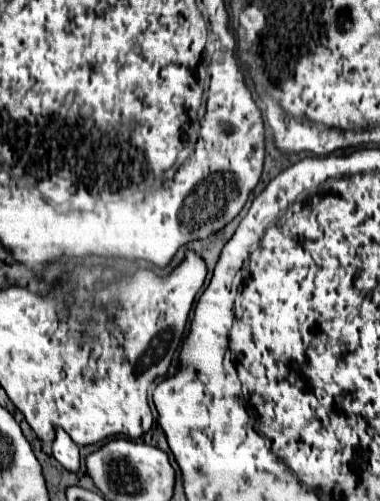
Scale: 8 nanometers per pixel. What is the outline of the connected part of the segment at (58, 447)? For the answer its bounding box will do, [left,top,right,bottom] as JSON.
[53,429,79,471]

